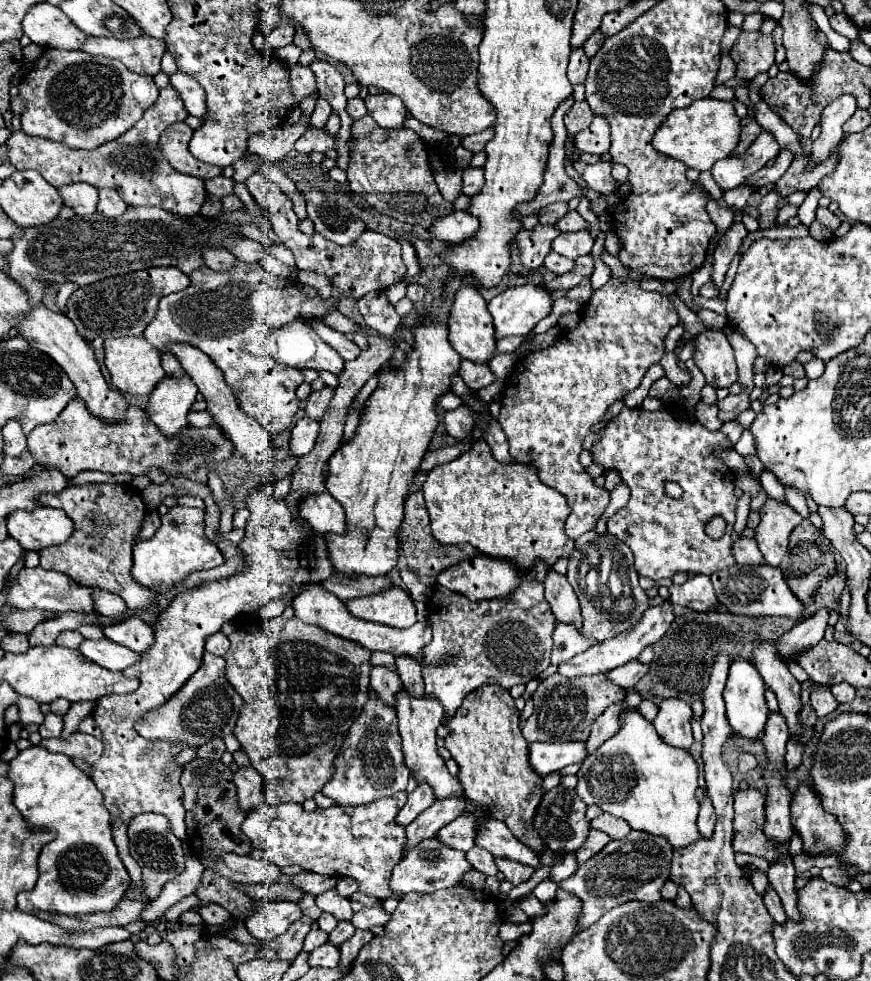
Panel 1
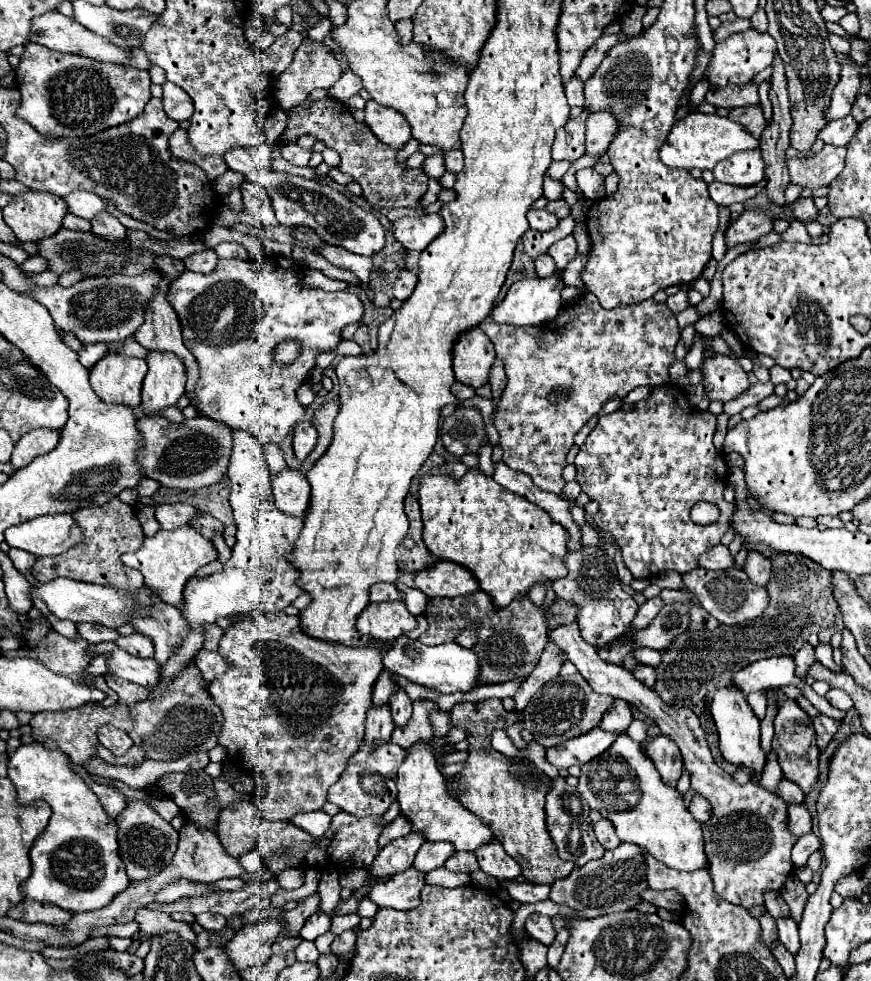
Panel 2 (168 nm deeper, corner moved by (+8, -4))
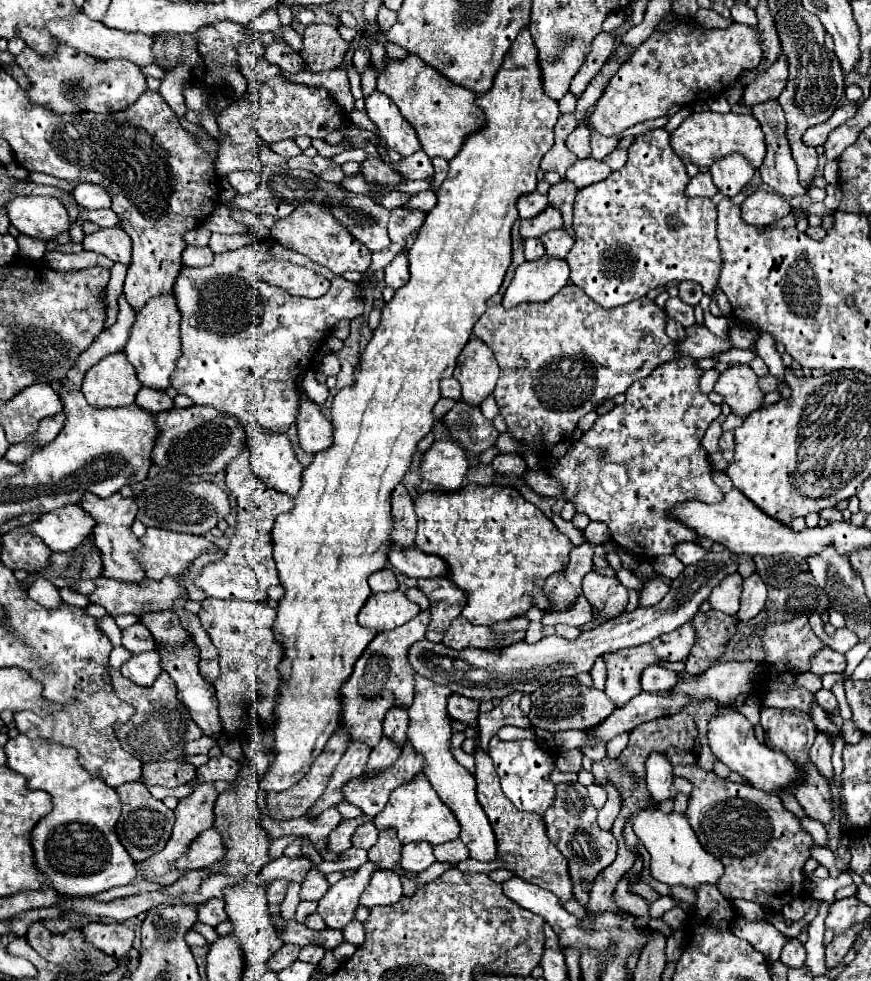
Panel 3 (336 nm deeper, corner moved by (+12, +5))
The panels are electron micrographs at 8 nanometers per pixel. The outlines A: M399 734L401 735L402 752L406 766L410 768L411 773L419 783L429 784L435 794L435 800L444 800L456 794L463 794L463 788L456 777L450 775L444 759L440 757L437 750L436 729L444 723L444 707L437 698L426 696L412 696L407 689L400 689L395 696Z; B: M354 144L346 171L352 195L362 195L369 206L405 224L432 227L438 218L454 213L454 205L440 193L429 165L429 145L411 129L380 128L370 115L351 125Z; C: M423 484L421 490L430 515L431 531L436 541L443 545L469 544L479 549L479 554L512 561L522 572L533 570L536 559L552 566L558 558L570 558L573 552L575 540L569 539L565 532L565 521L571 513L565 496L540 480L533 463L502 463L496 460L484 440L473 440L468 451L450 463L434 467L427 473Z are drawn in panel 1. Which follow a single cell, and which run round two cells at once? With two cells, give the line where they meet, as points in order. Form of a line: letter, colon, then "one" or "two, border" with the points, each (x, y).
A: one
B: one
C: one

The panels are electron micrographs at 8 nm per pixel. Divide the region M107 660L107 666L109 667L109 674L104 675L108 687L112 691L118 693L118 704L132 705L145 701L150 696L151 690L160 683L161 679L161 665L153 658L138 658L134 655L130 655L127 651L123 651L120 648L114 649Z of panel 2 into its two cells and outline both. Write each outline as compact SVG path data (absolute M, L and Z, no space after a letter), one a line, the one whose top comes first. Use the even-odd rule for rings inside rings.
M116 648L106 660L109 674L125 681L131 681L148 690L152 690L160 683L161 665L153 658L134 657L127 651Z
M113 674L104 675L104 679L106 679L108 687L118 693L118 704L124 703L123 705L129 706L139 703L140 701L145 701L151 694L151 690L140 687L140 685L136 685L131 681L125 681L125 679L116 677Z

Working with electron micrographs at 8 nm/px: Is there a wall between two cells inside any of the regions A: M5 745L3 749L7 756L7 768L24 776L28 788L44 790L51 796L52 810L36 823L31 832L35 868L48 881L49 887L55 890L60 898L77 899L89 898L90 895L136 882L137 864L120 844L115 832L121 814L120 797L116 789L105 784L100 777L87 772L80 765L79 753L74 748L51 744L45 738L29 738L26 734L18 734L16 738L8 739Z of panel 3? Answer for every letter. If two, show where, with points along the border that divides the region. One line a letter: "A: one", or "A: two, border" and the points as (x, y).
A: one

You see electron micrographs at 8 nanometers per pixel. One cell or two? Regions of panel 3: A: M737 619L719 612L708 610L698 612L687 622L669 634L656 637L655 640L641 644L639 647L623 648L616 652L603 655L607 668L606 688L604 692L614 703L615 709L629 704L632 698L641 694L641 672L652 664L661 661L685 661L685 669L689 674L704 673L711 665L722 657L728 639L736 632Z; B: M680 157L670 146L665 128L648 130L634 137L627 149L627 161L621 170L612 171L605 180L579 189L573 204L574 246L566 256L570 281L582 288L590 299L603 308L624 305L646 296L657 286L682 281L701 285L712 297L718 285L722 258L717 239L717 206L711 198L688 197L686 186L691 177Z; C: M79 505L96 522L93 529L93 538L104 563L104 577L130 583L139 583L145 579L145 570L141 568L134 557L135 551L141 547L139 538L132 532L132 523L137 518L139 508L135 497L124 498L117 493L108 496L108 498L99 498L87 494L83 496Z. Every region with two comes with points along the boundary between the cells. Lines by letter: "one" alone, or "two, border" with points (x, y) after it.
A: two, border (691, 622), (694, 631), (694, 642), (685, 661)
B: one
C: one

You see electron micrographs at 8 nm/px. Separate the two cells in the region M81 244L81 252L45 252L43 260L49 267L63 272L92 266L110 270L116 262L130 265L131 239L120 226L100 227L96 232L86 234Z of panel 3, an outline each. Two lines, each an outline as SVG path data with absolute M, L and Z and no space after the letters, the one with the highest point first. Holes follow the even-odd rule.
M120 226L100 227L96 232L86 234L81 244L84 250L102 254L115 263L130 265L131 239Z
M82 250L77 253L61 253L58 251L45 252L43 260L46 264L57 271L82 270L91 268L92 266L100 266L110 270L115 262L112 262L108 257L91 250Z

